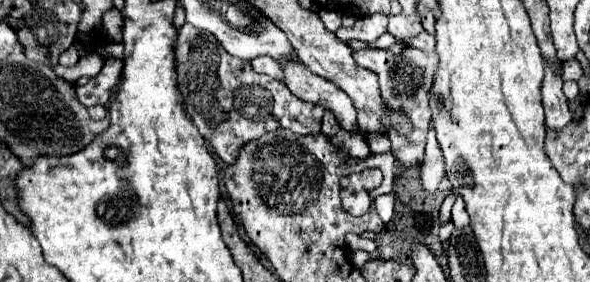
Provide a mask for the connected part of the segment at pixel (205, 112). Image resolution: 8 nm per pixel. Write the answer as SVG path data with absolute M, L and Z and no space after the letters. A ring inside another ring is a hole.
M189 23L177 31L175 63L177 87L183 95L187 115L199 133L213 145L215 153L229 165L237 161L241 147L249 141L281 127L299 135L321 131L321 119L325 113L321 105L297 99L283 81L253 71L249 61L229 55L213 35L199 31Z

